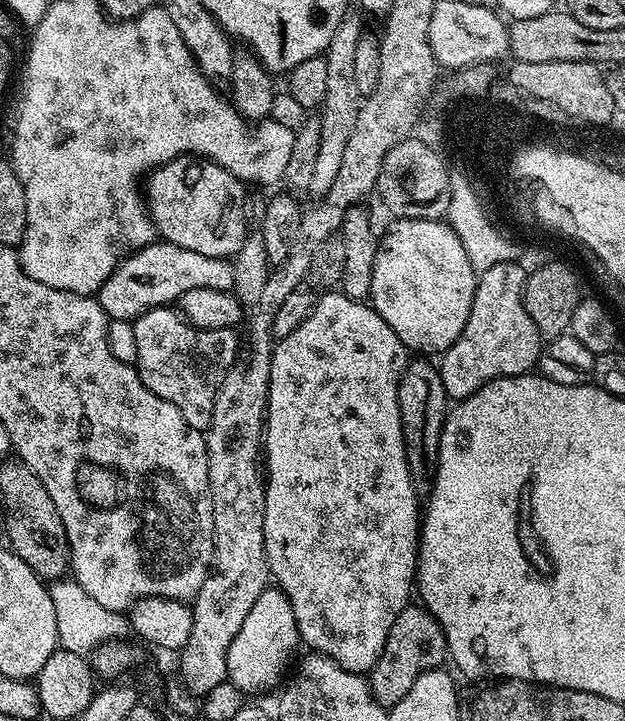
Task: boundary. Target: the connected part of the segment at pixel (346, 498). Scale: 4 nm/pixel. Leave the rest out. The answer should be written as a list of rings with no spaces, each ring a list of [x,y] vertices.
[[[328,290],[312,305],[312,313],[290,334],[275,341],[270,362],[268,387],[268,415],[262,441],[266,453],[266,483],[264,485],[264,549],[266,562],[275,587],[280,589],[293,608],[297,634],[305,649],[328,656],[342,670],[367,674],[386,646],[386,638],[394,626],[394,618],[409,607],[414,596],[416,579],[416,554],[420,550],[420,521],[422,500],[410,478],[406,450],[402,438],[402,422],[398,410],[398,382],[404,367],[410,363],[409,349],[386,326],[386,322],[363,300],[352,300],[339,290]]]

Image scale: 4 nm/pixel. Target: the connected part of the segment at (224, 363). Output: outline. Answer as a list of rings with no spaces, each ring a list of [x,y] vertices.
[[[172,306],[151,308],[149,312],[136,317],[131,328],[132,336],[136,339],[134,367],[139,372],[144,385],[154,394],[158,394],[158,398],[166,398],[166,402],[174,402],[174,406],[182,410],[182,418],[186,418],[191,428],[199,432],[207,430],[210,426],[210,418],[214,414],[214,398],[218,394],[218,386],[238,359],[235,336],[237,333],[230,328],[222,330],[196,328]]]

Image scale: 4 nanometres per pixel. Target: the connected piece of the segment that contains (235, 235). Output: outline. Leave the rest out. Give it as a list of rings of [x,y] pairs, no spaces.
[[[179,156],[160,168],[153,168],[146,177],[146,207],[152,225],[161,241],[178,246],[182,250],[195,250],[198,254],[210,254],[232,258],[250,233],[249,205],[244,198],[245,181],[230,170],[218,166],[213,160]]]

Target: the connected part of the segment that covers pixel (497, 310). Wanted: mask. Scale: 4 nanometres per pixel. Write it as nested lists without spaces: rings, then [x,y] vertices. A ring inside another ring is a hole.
[[[519,263],[499,264],[490,266],[485,272],[479,273],[476,289],[474,290],[474,302],[470,306],[470,318],[466,318],[466,326],[462,326],[462,334],[439,357],[438,367],[442,386],[446,386],[446,394],[449,401],[459,402],[465,400],[470,394],[474,394],[486,382],[497,380],[503,376],[523,376],[531,373],[537,367],[542,347],[542,337],[538,326],[526,314],[524,305],[525,269],[519,268]]]

